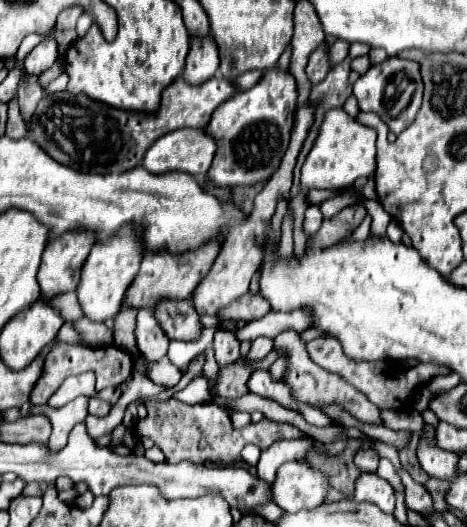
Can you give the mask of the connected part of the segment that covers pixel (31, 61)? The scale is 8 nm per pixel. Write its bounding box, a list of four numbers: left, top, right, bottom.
[24,39,58,75]

